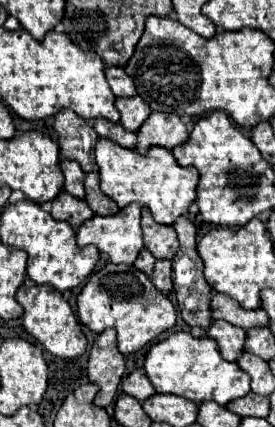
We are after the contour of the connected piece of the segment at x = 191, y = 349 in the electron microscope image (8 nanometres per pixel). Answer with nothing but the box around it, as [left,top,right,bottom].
[145,332,251,406]

